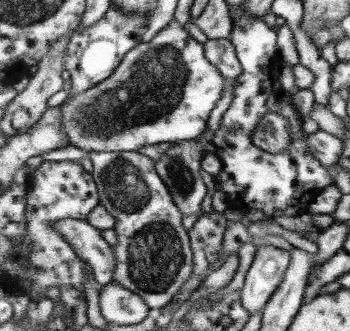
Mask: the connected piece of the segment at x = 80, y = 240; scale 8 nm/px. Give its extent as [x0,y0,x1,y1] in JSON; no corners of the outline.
[54,218,117,286]

